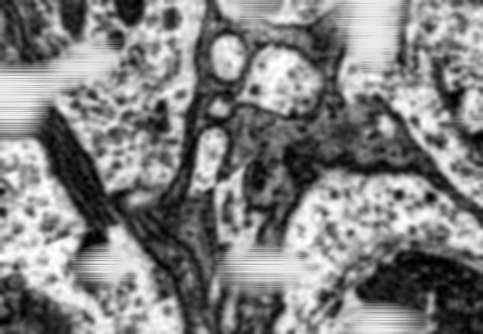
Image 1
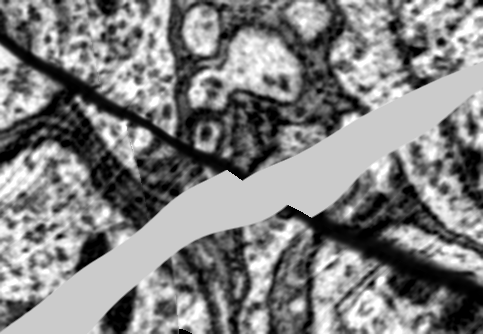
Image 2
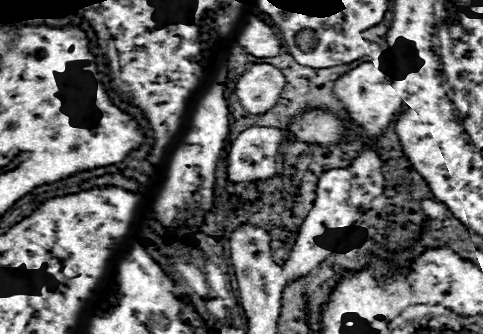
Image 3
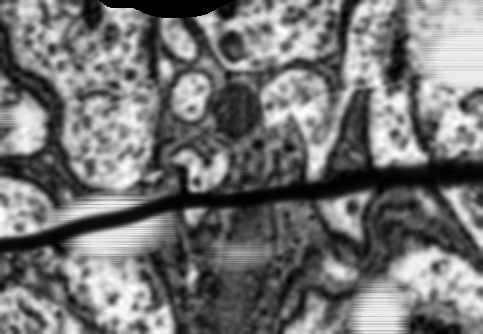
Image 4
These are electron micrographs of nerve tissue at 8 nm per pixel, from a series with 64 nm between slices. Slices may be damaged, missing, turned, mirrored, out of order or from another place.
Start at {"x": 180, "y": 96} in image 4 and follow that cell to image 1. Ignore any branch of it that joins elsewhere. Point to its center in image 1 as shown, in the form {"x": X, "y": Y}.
{"x": 228, "y": 58}

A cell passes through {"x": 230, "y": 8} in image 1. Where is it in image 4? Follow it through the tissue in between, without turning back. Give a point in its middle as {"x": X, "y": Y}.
{"x": 177, "y": 40}

